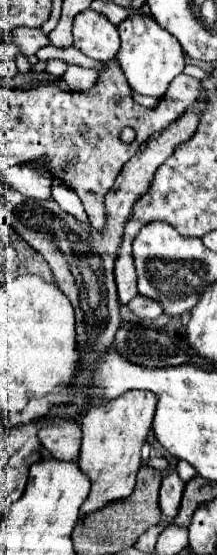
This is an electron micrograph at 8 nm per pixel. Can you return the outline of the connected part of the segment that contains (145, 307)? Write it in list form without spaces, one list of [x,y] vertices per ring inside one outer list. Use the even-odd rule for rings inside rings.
[[[136,295],[130,303],[128,303],[128,307],[140,317],[140,319],[158,319],[162,313],[164,313],[164,309],[162,309],[162,305],[160,303],[156,303],[156,301],[152,301],[152,299],[148,299],[148,297],[144,297],[144,295]]]

